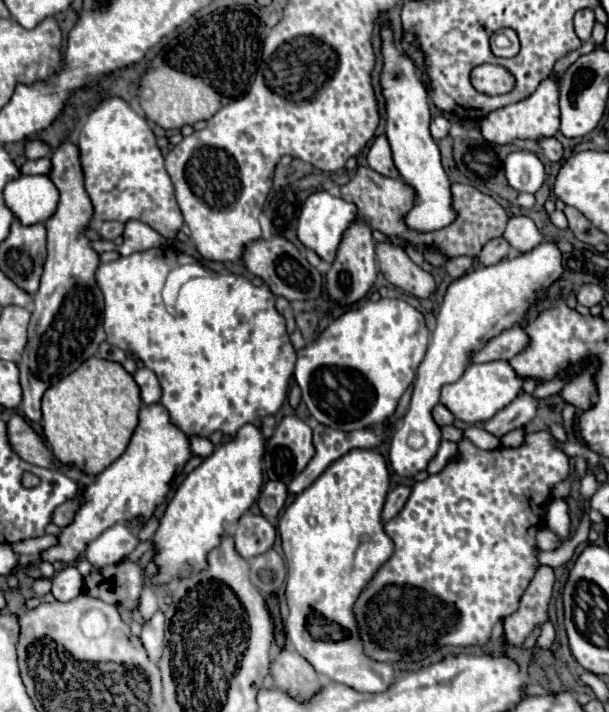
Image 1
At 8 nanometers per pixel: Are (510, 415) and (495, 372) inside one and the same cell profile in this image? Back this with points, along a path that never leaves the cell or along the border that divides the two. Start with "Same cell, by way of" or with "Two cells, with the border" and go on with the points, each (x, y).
Two cells, with the border (482, 425), (487, 420), (493, 418), (497, 412), (503, 410), (505, 406), (511, 404), (522, 392)

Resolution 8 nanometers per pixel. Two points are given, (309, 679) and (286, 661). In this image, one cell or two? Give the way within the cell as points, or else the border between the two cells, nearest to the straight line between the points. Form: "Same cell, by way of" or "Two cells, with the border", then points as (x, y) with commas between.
Same cell, by way of (299, 668)

